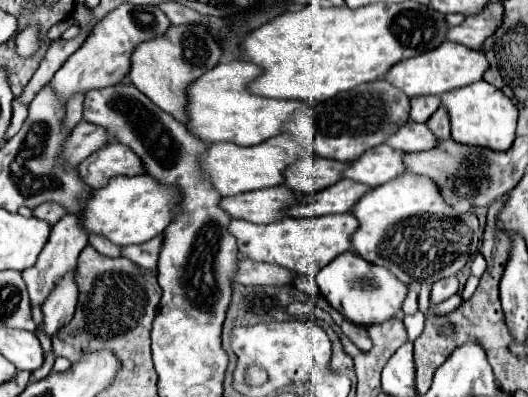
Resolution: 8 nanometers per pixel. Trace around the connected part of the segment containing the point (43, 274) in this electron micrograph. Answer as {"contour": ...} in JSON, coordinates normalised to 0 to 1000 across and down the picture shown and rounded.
{"contour":[[[123,539],[97,579],[93,610],[85,615],[85,645],[78,645],[63,675],[40,685],[40,700],[47,705],[47,720],[55,730],[59,766],[74,766],[74,771],[81,766],[81,756],[97,736],[97,720],[108,715],[112,695],[119,695],[127,680],[138,680],[146,670],[146,650],[161,620],[165,620],[165,584],[157,579],[150,549],[142,539]]]}

